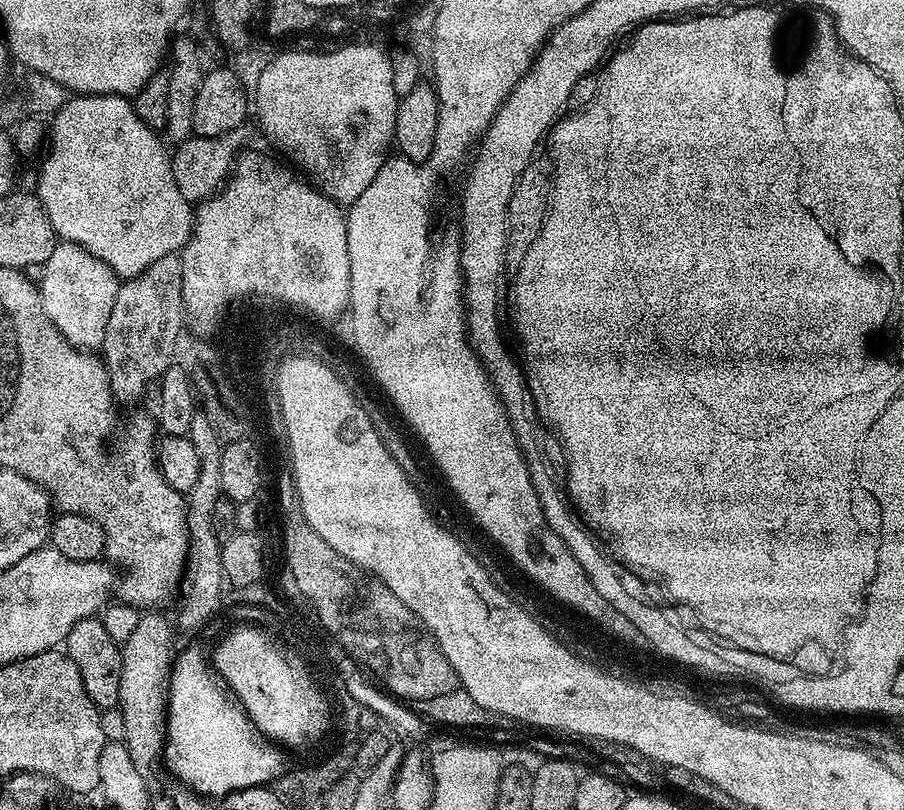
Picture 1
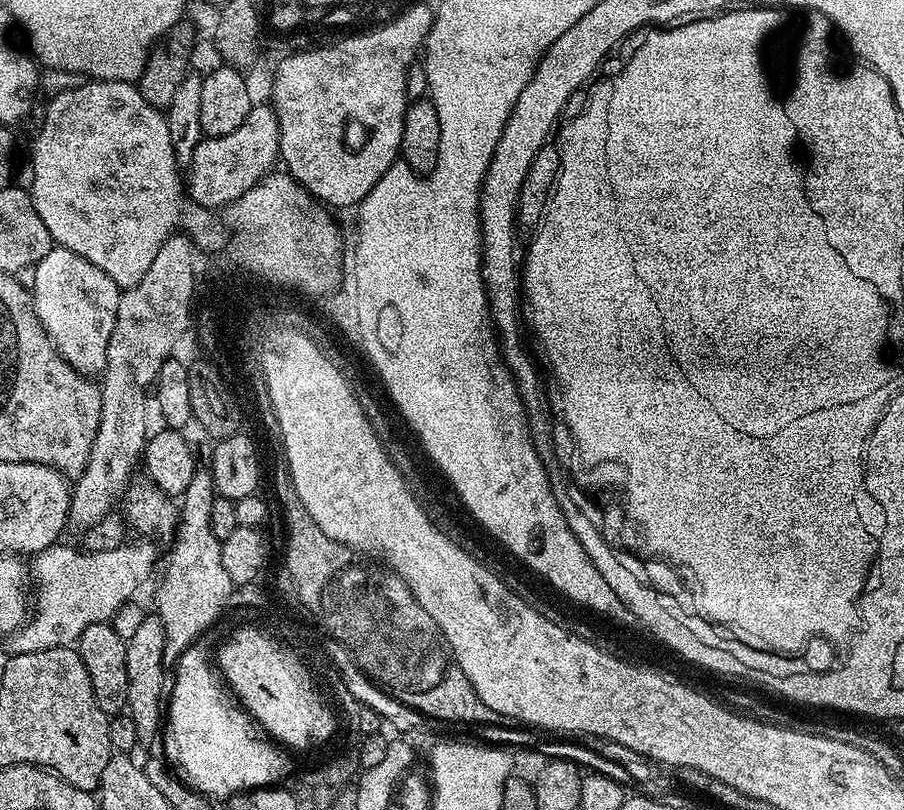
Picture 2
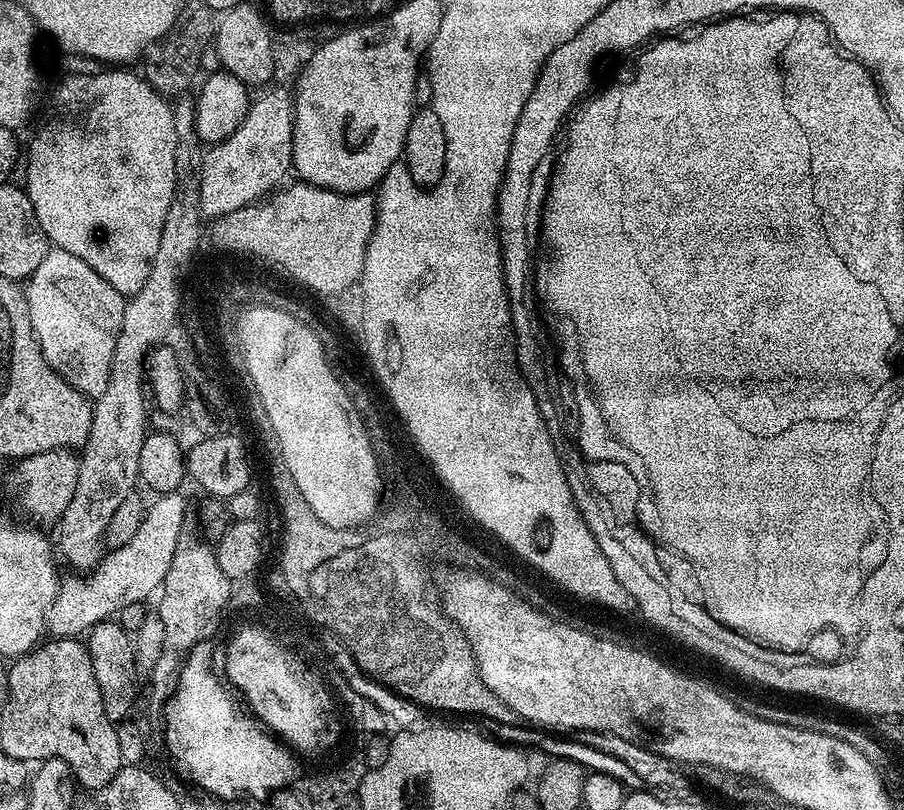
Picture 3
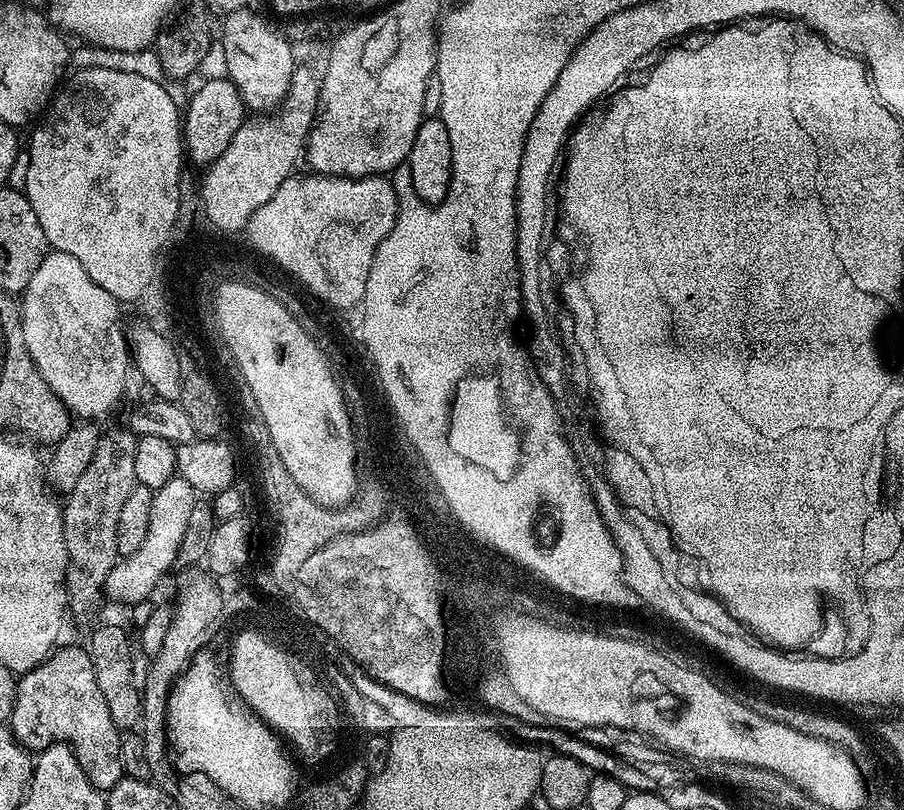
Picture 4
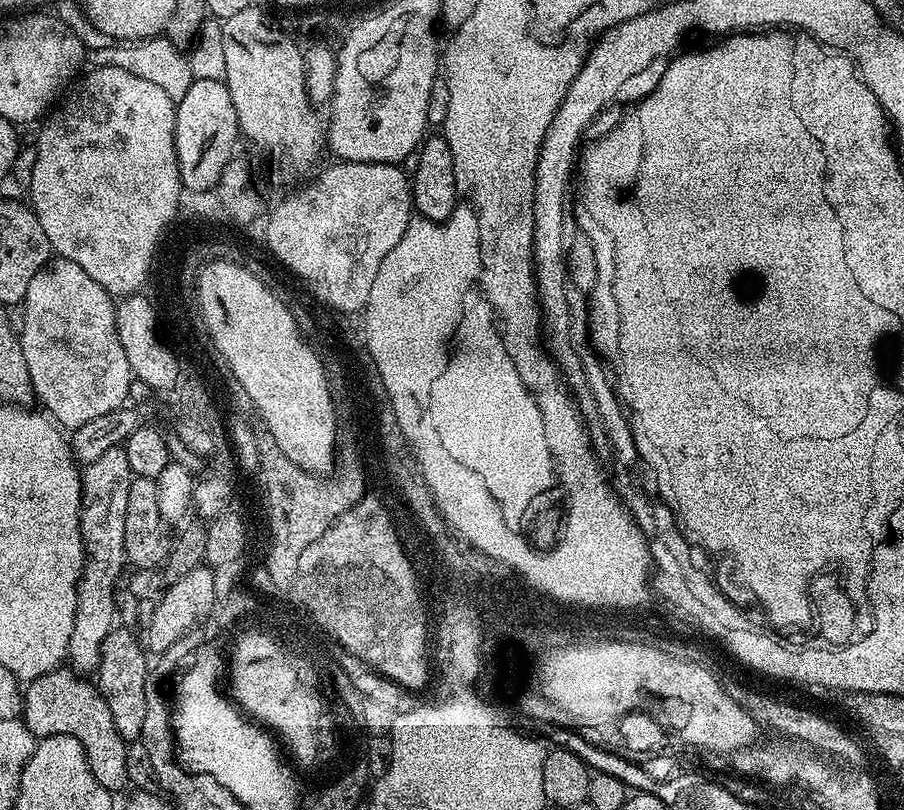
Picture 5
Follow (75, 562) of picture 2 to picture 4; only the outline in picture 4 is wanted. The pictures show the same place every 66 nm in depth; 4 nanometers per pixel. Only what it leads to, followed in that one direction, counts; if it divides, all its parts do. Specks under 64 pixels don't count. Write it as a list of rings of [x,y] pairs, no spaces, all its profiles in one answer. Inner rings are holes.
[[[174,475],[166,486],[155,489],[150,506],[149,529],[144,545],[129,556],[117,559],[114,570],[104,583],[107,599],[117,600],[120,604],[131,606],[139,600],[149,599],[156,588],[156,583],[167,574],[184,544],[184,535],[192,524],[192,511],[196,508],[198,493],[180,475]]]

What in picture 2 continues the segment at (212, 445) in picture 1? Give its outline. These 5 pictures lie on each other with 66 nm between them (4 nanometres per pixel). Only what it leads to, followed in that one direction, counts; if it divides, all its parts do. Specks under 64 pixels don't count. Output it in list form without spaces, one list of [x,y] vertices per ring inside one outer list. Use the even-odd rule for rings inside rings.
[[[197,467],[194,478],[190,478],[190,486],[186,486],[179,501],[172,553],[168,556],[164,577],[156,588],[154,612],[166,634],[164,663],[168,666],[175,665],[177,658],[203,637],[208,621],[219,611],[228,594],[228,578],[220,566],[220,553],[216,547],[221,537],[212,533],[212,511],[216,508],[216,500],[218,493],[211,467]]]

